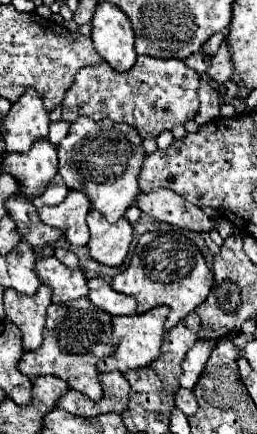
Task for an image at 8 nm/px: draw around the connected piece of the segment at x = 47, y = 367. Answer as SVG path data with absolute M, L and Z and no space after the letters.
M88 297L70 303L52 303L46 315L44 343L36 351L26 351L18 363L18 369L28 377L56 375L64 379L72 389L88 395L90 399L102 399L102 385L98 383L96 363L114 353L112 343L112 315L106 315L100 307L94 307Z

